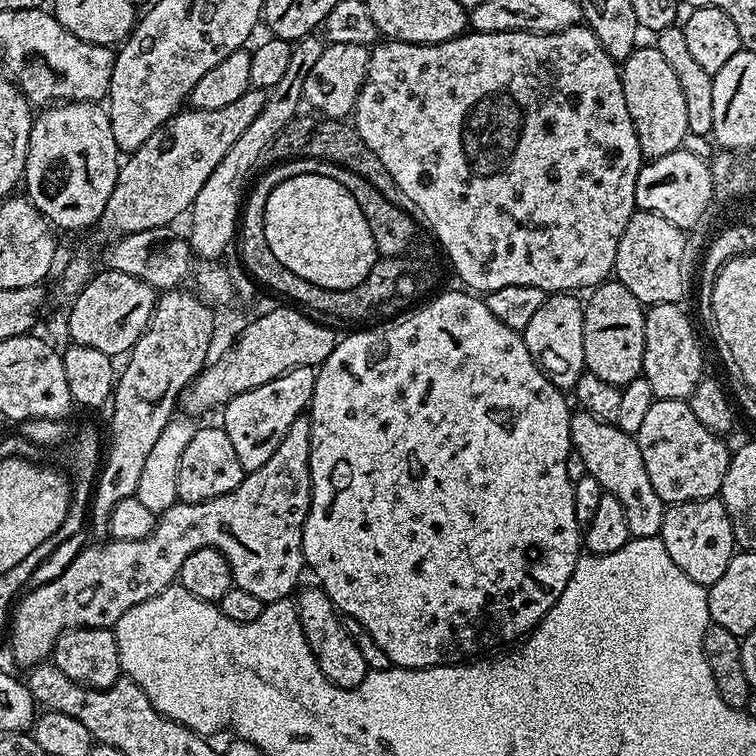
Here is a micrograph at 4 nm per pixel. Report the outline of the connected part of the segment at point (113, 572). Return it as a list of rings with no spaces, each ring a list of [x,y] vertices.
[[[303,415],[296,419],[290,430],[286,430],[286,438],[278,442],[278,450],[270,454],[270,459],[262,462],[258,470],[247,473],[244,481],[234,490],[230,490],[230,494],[222,494],[222,498],[214,498],[210,502],[172,504],[165,512],[157,515],[154,530],[146,538],[138,538],[134,542],[108,538],[105,544],[84,548],[53,580],[38,585],[33,592],[25,591],[19,597],[10,620],[12,656],[21,664],[21,669],[27,670],[33,664],[45,663],[51,657],[54,642],[58,642],[58,638],[66,630],[115,629],[118,618],[122,618],[126,610],[146,604],[150,598],[161,595],[165,588],[170,587],[180,575],[182,562],[186,562],[186,558],[194,554],[194,550],[213,548],[221,552],[230,566],[233,585],[254,594],[264,604],[289,599],[301,583],[300,571],[305,571],[306,568],[302,530],[312,501],[312,479],[308,461],[311,449],[310,422],[307,415]]]

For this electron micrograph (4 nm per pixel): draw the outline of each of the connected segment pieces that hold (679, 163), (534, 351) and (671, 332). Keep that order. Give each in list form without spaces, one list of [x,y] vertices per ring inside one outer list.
[[[681,150],[641,163],[636,183],[636,206],[639,211],[653,212],[674,222],[674,226],[692,230],[703,218],[711,200],[714,200],[712,170],[707,159]]]
[[[558,292],[545,295],[542,307],[530,318],[530,326],[522,333],[526,350],[534,362],[550,378],[553,386],[561,390],[575,389],[578,378],[585,372],[584,351],[582,350],[582,322],[584,306],[579,295],[571,292]]]
[[[654,304],[644,313],[644,370],[643,379],[650,382],[650,390],[657,400],[687,400],[691,396],[694,386],[705,375],[704,356],[700,353],[700,344],[696,341],[696,332],[688,321],[680,304]]]

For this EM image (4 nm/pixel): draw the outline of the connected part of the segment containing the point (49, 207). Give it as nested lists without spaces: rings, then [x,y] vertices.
[[[86,100],[60,102],[35,113],[22,188],[49,224],[57,229],[69,228],[76,232],[79,228],[90,227],[91,224],[92,227],[99,225],[106,210],[106,202],[110,202],[110,194],[114,194],[121,163],[122,153],[114,142],[114,130],[110,130],[107,107]]]

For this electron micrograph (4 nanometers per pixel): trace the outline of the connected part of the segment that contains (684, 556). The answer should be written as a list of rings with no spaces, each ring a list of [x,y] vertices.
[[[716,496],[667,505],[659,537],[666,546],[666,554],[674,558],[674,566],[678,566],[686,578],[705,586],[722,578],[738,548],[730,514],[726,514],[726,506]]]

